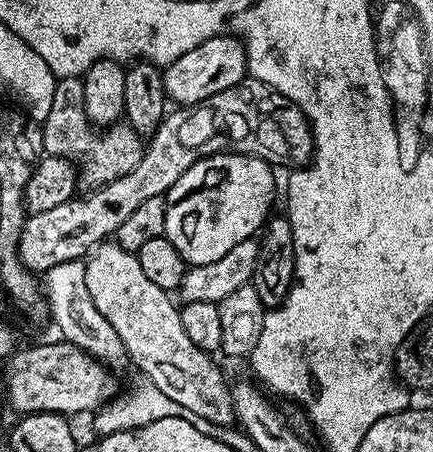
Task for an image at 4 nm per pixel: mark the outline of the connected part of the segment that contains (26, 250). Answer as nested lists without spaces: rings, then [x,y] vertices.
[[[244,78],[237,86],[229,86],[229,90],[221,90],[221,94],[213,94],[213,98],[205,98],[200,104],[179,106],[168,111],[163,117],[161,126],[146,141],[143,157],[125,178],[117,178],[117,182],[109,182],[105,186],[88,191],[78,198],[61,202],[54,210],[41,210],[41,214],[30,214],[21,230],[19,239],[19,257],[21,262],[31,272],[44,274],[58,263],[70,260],[83,260],[96,246],[114,237],[117,226],[142,206],[148,198],[163,196],[199,160],[218,152],[240,152],[242,156],[270,157],[270,152],[283,160],[295,164],[291,166],[306,166],[311,163],[315,151],[315,140],[311,136],[311,126],[303,111],[296,104],[289,102],[280,92],[272,92],[265,82]]]

